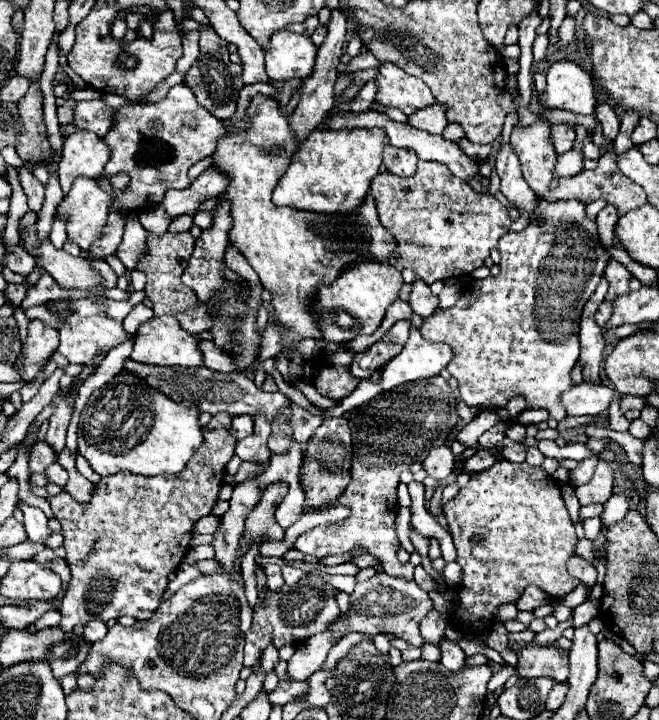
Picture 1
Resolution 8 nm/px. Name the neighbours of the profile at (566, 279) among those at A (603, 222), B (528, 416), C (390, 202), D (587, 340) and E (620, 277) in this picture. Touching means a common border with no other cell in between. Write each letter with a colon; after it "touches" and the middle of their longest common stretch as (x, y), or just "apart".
A: touches (598, 236)
B: touches (540, 408)
C: touches (501, 237)
D: touches (580, 318)
E: touches (604, 267)

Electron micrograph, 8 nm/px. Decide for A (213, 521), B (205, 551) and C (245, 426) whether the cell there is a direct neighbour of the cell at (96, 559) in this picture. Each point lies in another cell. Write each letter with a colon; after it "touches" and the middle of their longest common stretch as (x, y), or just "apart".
A: touches (200, 519)
B: touches (185, 554)
C: touches (231, 429)

